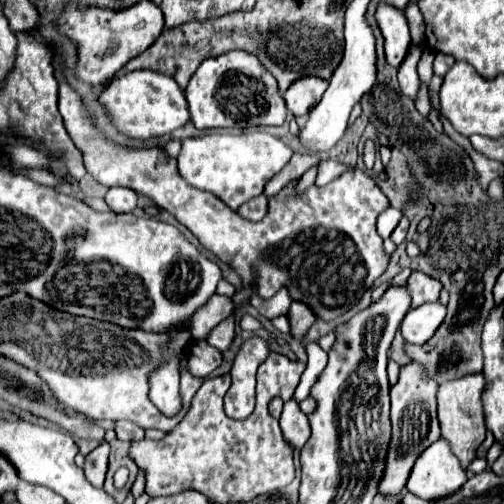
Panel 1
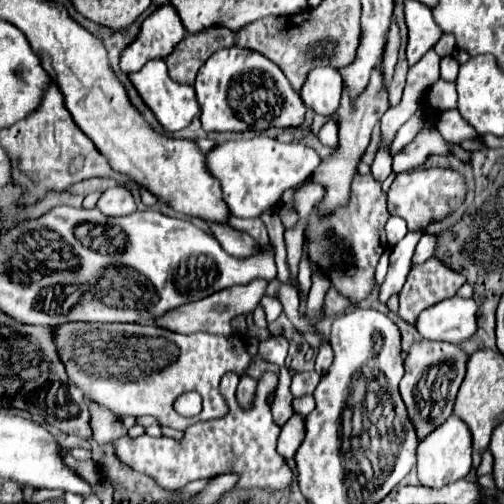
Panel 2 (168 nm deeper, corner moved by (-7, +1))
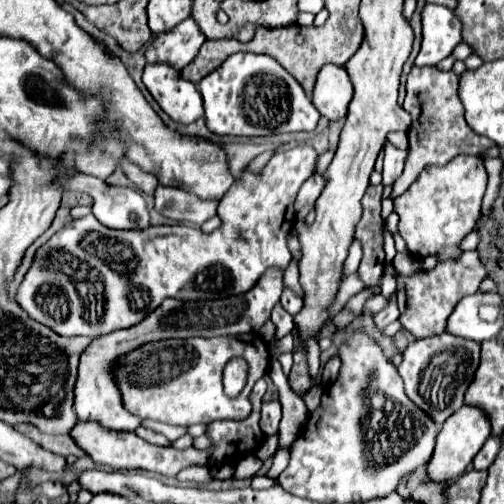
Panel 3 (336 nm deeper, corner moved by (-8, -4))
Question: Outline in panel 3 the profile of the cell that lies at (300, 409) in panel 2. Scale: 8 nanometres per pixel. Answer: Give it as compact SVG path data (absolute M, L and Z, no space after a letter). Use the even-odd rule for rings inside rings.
M278 361L270 363L270 377L280 393L280 405L284 413L280 421L280 447L284 447L284 445L294 443L296 435L300 435L300 431L304 429L304 423L308 421L310 411L306 403L302 401L302 397L290 389L288 379L282 373L282 367Z

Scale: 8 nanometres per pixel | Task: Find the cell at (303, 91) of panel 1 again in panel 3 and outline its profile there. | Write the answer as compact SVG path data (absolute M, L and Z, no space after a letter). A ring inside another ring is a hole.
M324 65L318 73L316 87L312 91L312 103L318 107L320 115L330 121L346 117L348 103L352 99L352 85L344 67Z

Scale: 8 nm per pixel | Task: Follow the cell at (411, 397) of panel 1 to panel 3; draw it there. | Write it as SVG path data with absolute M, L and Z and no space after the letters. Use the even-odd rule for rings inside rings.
M448 333L428 339L416 339L404 349L404 361L398 373L404 381L408 399L418 405L436 425L442 425L454 411L464 405L464 391L468 389L480 361L480 345Z

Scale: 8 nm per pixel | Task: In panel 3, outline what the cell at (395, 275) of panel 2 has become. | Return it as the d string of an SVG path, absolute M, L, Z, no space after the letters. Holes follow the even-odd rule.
M392 293L392 295L388 297L388 305L386 305L380 313L374 315L374 321L376 321L376 325L378 325L380 329L384 329L384 327L390 325L392 321L396 321L398 315L400 315L400 311L398 311L398 305L396 305L396 293Z

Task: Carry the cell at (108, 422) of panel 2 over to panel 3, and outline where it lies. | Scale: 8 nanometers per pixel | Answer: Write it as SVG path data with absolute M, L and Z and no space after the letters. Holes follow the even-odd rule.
M268 269L258 279L258 283L244 295L232 295L232 297L214 299L214 301L166 299L156 311L152 311L140 323L94 339L80 357L78 381L76 381L76 389L74 389L74 395L76 395L74 409L78 413L78 419L100 423L102 427L108 427L110 431L134 431L136 427L140 427L142 419L124 411L118 387L112 379L112 367L120 355L140 347L142 343L160 341L160 339L220 337L220 335L238 335L238 333L260 331L260 327L266 323L266 319L270 319L272 307L280 301L280 295L282 295L282 271Z

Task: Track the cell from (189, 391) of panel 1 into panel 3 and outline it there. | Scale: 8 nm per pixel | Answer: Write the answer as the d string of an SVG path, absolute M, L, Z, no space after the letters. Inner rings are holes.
M244 333L244 335L228 335L228 337L212 337L212 339L166 339L166 341L156 341L156 343L144 343L142 347L138 347L136 351L124 355L124 359L120 359L114 369L114 379L116 385L120 387L120 395L122 395L122 403L128 411L132 411L132 415L136 417L148 417L148 419L156 419L168 425L194 425L194 423L212 423L218 419L246 419L250 415L250 399L248 393L252 391L254 383L266 373L268 369L268 361L270 361L270 353L268 353L268 345L264 343L264 339L258 333ZM234 357L244 357L248 363L248 381L244 391L230 399L224 395L222 391L222 371L226 367L226 363Z

